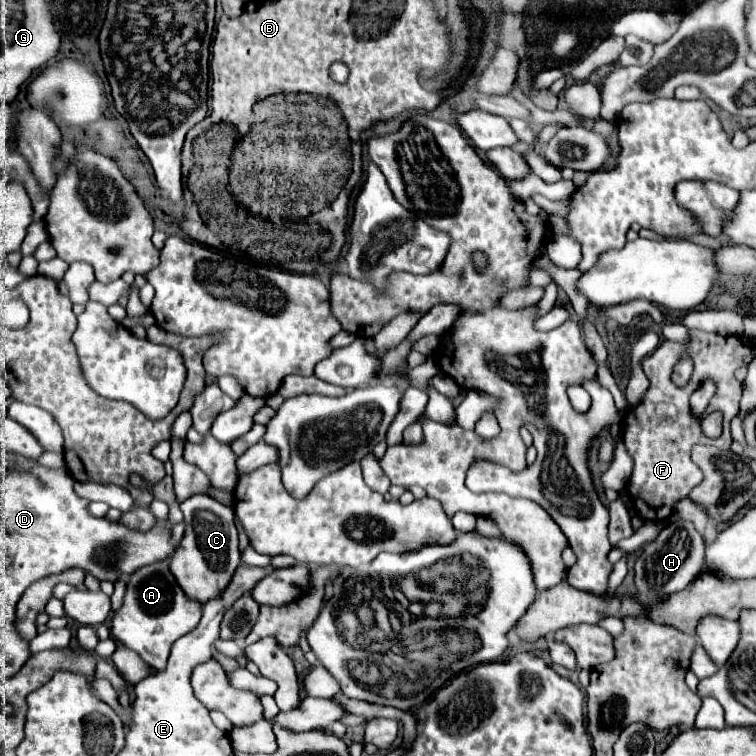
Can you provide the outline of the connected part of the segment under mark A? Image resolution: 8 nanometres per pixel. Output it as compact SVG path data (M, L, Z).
M157 561L129 575L123 605L111 615L111 635L125 647L133 649L145 663L163 671L171 645L195 629L199 619L201 605L197 605L197 601L189 601L189 597L181 593L181 587L169 569L169 561Z

